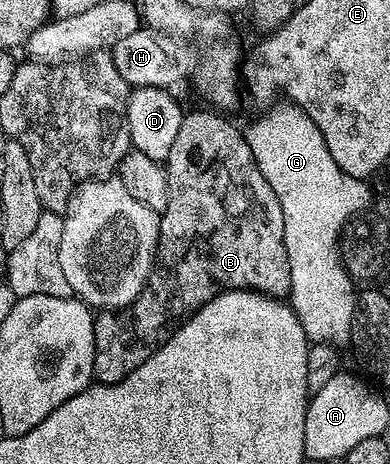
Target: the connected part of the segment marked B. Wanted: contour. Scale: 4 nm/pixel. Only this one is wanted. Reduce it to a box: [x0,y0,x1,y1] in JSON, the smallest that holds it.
[93,111,291,385]

